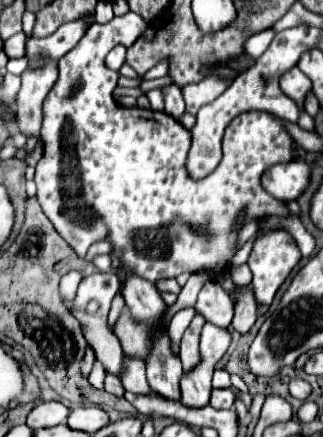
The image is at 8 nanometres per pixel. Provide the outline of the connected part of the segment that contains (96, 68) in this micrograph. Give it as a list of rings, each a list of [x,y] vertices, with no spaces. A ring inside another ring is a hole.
[[[82,39],[80,45],[76,45],[70,53],[66,53],[60,63],[58,63],[58,69],[60,69],[60,75],[58,75],[58,81],[56,85],[52,87],[52,91],[48,93],[46,101],[44,101],[44,119],[42,119],[42,141],[44,141],[44,155],[42,159],[38,161],[36,165],[36,175],[34,175],[34,181],[38,185],[38,201],[42,205],[42,211],[44,215],[52,221],[54,229],[62,235],[62,239],[74,249],[74,253],[82,259],[88,251],[88,247],[96,241],[108,241],[112,243],[112,253],[118,257],[122,268],[118,274],[120,285],[122,286],[128,273],[134,273],[134,275],[140,275],[148,281],[156,281],[156,279],[162,279],[162,277],[178,277],[180,273],[184,271],[198,271],[198,269],[208,269],[212,271],[216,277],[224,273],[224,267],[226,263],[232,259],[232,255],[236,253],[234,249],[234,243],[236,243],[236,233],[232,233],[232,223],[236,219],[236,215],[246,209],[246,219],[248,221],[256,221],[264,215],[288,215],[291,211],[282,204],[278,199],[274,199],[272,195],[268,195],[262,185],[260,185],[260,175],[276,165],[276,163],[288,163],[292,159],[292,153],[290,153],[290,145],[292,145],[292,137],[286,133],[286,129],[276,121],[272,119],[270,113],[264,113],[264,111],[246,111],[246,113],[240,113],[238,117],[232,119],[232,123],[226,127],[226,133],[224,133],[224,157],[220,161],[220,165],[216,167],[214,173],[210,173],[210,177],[204,177],[202,181],[194,181],[188,173],[186,173],[186,153],[190,151],[190,131],[184,129],[174,117],[162,113],[162,111],[152,111],[152,109],[128,109],[128,107],[122,107],[114,101],[112,92],[117,86],[120,74],[116,71],[110,71],[106,65],[104,65],[104,57],[106,53],[98,51],[96,45],[92,45],[90,39]]]

